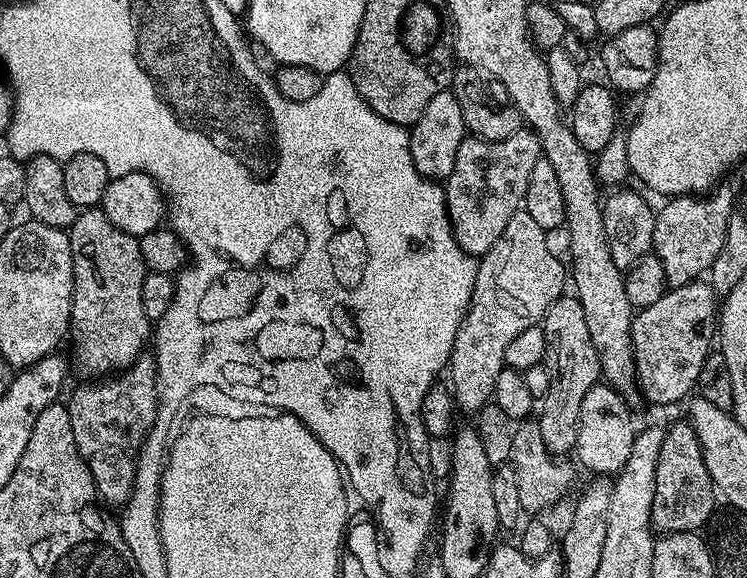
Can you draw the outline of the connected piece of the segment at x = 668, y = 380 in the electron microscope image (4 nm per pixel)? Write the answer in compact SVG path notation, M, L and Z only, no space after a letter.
M703 279L669 288L654 306L639 309L633 315L632 349L636 359L636 378L645 401L676 404L697 387L702 366L714 348L717 316L718 293Z

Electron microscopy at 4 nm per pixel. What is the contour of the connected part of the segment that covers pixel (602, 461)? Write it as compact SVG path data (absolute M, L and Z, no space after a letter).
M598 382L582 398L582 414L578 422L578 442L574 449L577 456L597 477L612 478L626 466L626 458L630 458L630 446L638 431L632 425L629 405L623 396L619 396L607 383Z

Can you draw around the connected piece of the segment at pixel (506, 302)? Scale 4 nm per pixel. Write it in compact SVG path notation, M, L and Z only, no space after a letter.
M523 210L512 215L510 222L506 222L506 230L502 230L502 238L498 238L498 242L490 246L485 256L479 257L472 301L454 338L452 356L448 359L446 369L446 376L452 379L452 399L461 413L475 413L492 400L494 382L498 382L498 374L502 374L506 366L506 346L510 346L510 342L514 342L514 338L518 338L522 330L537 327L543 321L548 307L559 296L565 295L566 268L560 264L563 264L561 257L550 254L546 246L546 230L538 226L538 222L534 222L534 218L530 218L530 214Z

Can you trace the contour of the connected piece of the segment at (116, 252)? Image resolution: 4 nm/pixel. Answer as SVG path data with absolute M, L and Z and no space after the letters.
M99 206L94 208L83 209L83 211L81 211L79 215L77 215L75 222L72 224L72 227L67 229L67 233L68 233L68 241L70 242L70 250L72 251L72 265L74 266L74 290L72 291L72 322L70 325L70 344L72 340L72 356L73 356L73 357L71 356L71 359L74 361L74 364L75 364L74 359L76 359L76 364L78 367L80 367L81 374L84 376L88 376L84 378L107 378L117 372L124 371L125 368L131 368L133 362L137 360L137 358L140 355L142 355L142 353L145 351L144 343L146 343L147 340L149 343L150 337L153 335L154 332L153 321L148 320L146 318L146 310L142 310L142 282L144 281L144 277L146 275L146 269L142 258L142 250L140 249L140 242L139 239L137 239L137 237L131 236L130 234L126 234L122 230L118 230L118 226L114 226L110 222L110 218L106 218L106 214Z

